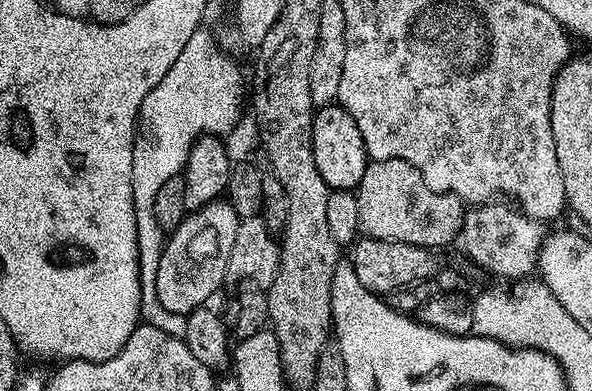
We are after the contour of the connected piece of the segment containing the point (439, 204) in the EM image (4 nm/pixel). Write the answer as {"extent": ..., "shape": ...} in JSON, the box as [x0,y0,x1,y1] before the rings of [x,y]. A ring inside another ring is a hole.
{"extent":[355,158,467,250],"shape":[[[399,158],[370,160],[355,195],[359,202],[361,232],[365,236],[387,242],[407,242],[430,250],[441,250],[444,244],[460,237],[467,211],[458,196],[431,190],[419,170]]]}

